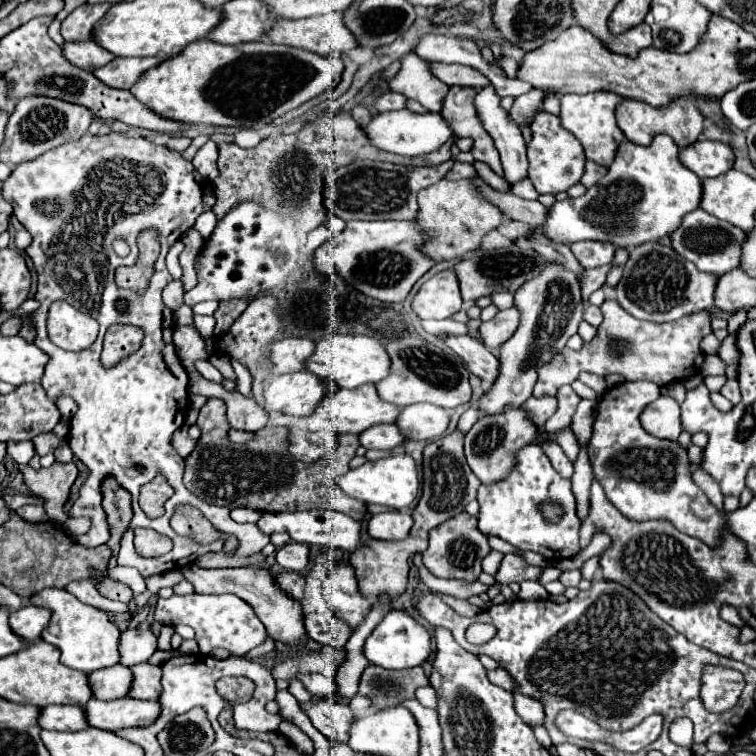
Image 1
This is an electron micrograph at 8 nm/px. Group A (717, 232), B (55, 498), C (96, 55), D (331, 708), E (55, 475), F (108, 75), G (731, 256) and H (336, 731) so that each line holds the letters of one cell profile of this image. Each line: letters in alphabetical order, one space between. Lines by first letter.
A G
B E
C
D H
F

